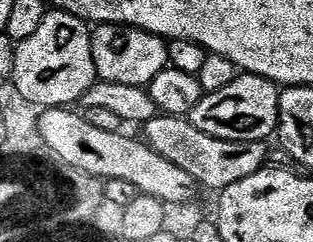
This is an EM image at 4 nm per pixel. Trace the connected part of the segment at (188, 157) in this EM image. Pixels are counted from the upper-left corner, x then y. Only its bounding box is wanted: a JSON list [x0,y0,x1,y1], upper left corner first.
[144,114,267,190]

